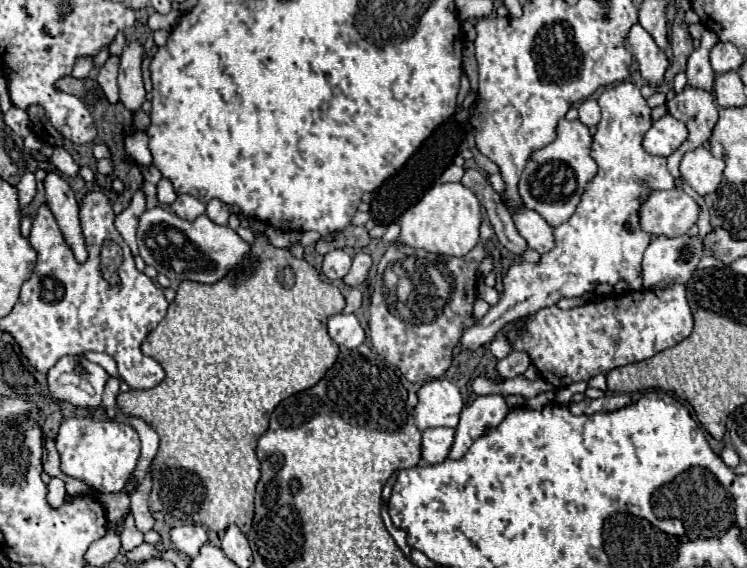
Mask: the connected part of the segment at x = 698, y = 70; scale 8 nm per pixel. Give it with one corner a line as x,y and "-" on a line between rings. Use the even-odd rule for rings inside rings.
706,30
702,34
702,44
698,50
694,50
688,58
686,78
688,86
712,92
714,90
714,70
710,66
710,50
718,42
718,36
712,30

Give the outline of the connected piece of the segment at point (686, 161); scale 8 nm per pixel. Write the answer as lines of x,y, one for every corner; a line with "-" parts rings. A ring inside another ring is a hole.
700,146
696,150
690,150
682,156
680,162
680,174
700,196
706,196
714,192
722,180
724,172
724,160
714,158
708,148

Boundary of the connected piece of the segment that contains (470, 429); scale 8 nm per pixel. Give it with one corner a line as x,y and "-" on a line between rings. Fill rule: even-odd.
490,394
490,396
478,396
470,404
464,406
460,412
460,422
456,426
454,446
450,450
450,458
462,458
464,452
484,434
486,426
496,426
504,420
508,414
508,406
504,396

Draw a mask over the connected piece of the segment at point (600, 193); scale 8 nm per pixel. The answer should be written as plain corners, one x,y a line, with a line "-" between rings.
620,82
606,88
598,96
602,108
602,120
594,134
592,158
598,164
596,178
586,186
582,200
572,218
554,228
556,246
546,252
540,264
516,262
504,276
504,292
500,302
472,328
466,328
460,336
464,350
476,350
508,324
526,316
532,316
540,308
556,304
562,296
576,298
596,288
596,284
616,284
618,280
628,282
628,290
642,290
640,264
650,234
640,230
638,208
646,198
646,188
670,190
674,178
666,168
666,158
652,156
642,150
642,138
652,126
650,108
646,98
632,82

